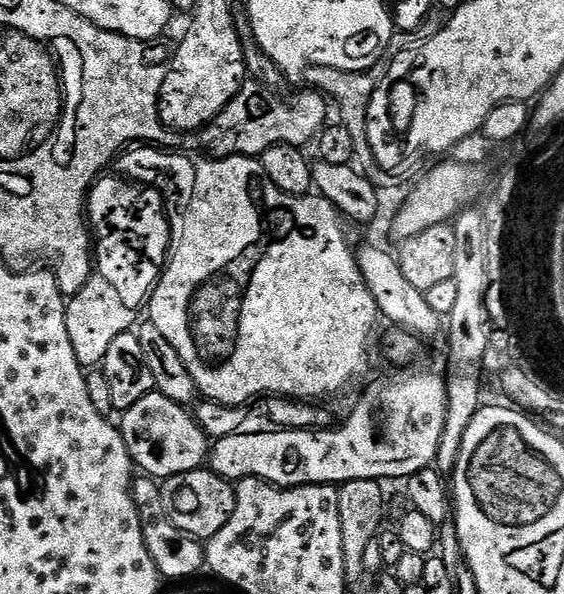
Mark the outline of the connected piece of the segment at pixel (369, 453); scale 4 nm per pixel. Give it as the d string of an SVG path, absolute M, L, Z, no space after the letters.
M401 367L390 377L381 377L365 389L361 402L345 422L327 429L288 429L267 431L253 435L227 435L216 438L208 453L207 465L230 483L254 477L268 485L280 485L282 489L298 489L300 485L343 486L348 481L367 479L384 482L385 477L408 479L415 471L430 468L437 460L439 443L443 439L443 427L447 423L449 400L445 377L437 373L424 373L417 367Z

